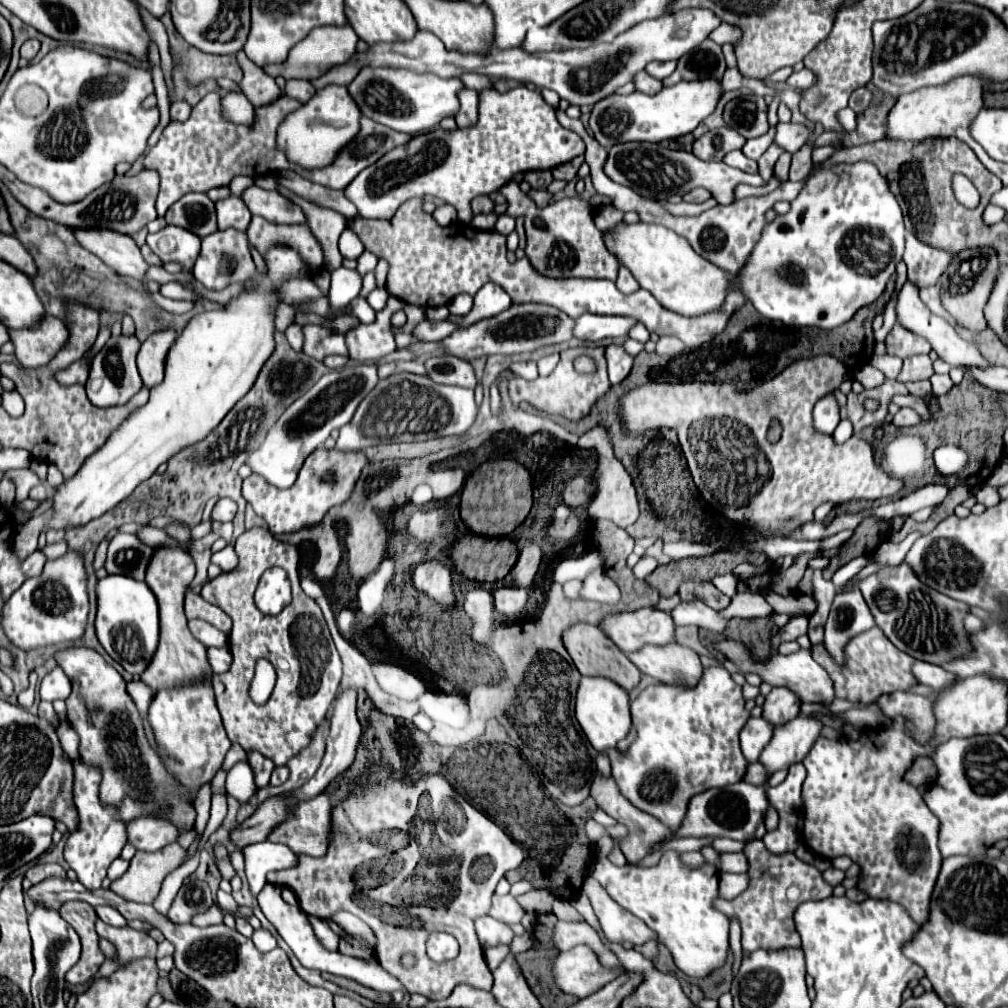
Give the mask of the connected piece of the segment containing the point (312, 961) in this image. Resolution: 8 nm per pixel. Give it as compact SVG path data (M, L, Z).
M266 885L260 893L258 893L258 903L262 913L266 915L266 919L278 929L280 937L288 943L288 947L294 951L294 955L298 957L298 961L308 967L308 969L318 969L318 971L326 971L332 975L340 975L340 977L348 977L354 979L366 987L372 987L376 991L386 991L386 993L394 993L394 991L404 991L402 983L398 983L398 979L394 979L394 975L390 975L388 971L384 971L380 967L380 963L376 959L360 959L360 957L352 957L352 955L344 955L340 951L330 951L326 949L318 937L314 935L314 929L308 921L308 915L302 913L302 909L298 905L288 905L282 901L280 897L280 887L276 885Z

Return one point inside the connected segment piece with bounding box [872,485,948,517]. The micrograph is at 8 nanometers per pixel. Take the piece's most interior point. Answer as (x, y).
(931, 495)

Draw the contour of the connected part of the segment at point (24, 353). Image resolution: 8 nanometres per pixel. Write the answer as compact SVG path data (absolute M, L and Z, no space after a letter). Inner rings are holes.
M52 315L42 319L42 325L34 331L10 331L10 341L16 347L16 357L22 367L44 367L54 355L68 343L66 325Z

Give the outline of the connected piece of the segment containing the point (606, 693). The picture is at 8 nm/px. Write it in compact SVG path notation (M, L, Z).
M582 677L576 693L576 719L582 725L584 735L588 737L590 745L596 751L606 751L616 747L618 741L622 741L630 733L630 705L628 705L628 693L622 691L616 683L604 677Z

